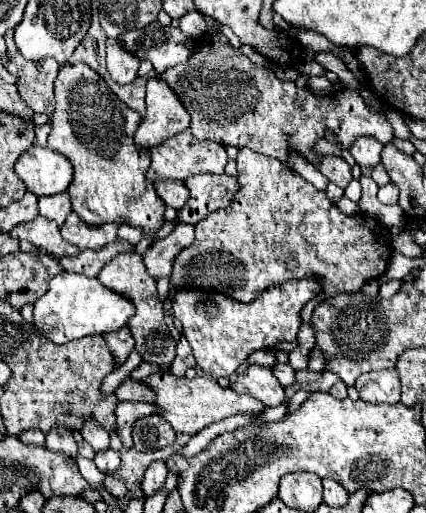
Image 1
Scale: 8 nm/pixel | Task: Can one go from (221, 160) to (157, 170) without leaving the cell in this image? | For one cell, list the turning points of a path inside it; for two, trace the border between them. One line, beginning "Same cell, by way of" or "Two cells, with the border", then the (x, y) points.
Same cell, by way of (189, 165), (162, 170)

